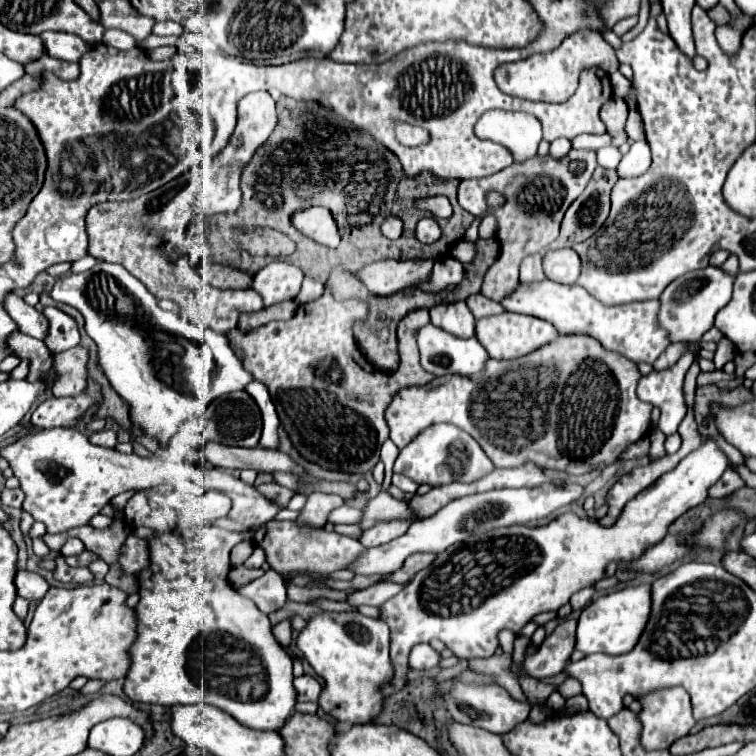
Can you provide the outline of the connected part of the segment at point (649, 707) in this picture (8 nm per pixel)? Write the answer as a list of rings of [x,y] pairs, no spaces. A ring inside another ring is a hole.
[[[668,687],[668,689],[656,689],[650,695],[638,697],[642,703],[642,711],[638,713],[638,719],[642,723],[640,731],[640,743],[646,751],[650,749],[668,749],[676,739],[688,735],[688,731],[696,725],[696,719],[692,717],[690,707],[690,695],[682,687]]]

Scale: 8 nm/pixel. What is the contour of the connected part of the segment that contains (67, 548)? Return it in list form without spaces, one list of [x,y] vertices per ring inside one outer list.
[[[70,537],[66,543],[64,543],[64,547],[62,547],[62,555],[80,555],[84,551],[84,543],[80,541],[80,539],[74,539],[74,537]]]

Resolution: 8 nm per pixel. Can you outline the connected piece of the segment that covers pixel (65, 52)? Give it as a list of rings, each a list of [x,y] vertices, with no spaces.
[[[46,31],[40,35],[44,43],[44,53],[60,61],[78,61],[90,47],[78,37],[60,31]]]

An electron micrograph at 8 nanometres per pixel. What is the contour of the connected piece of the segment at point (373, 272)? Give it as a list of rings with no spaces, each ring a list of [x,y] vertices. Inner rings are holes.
[[[408,259],[408,261],[374,261],[358,271],[356,277],[366,285],[370,293],[388,295],[414,287],[418,281],[424,281],[432,271],[434,259]]]

